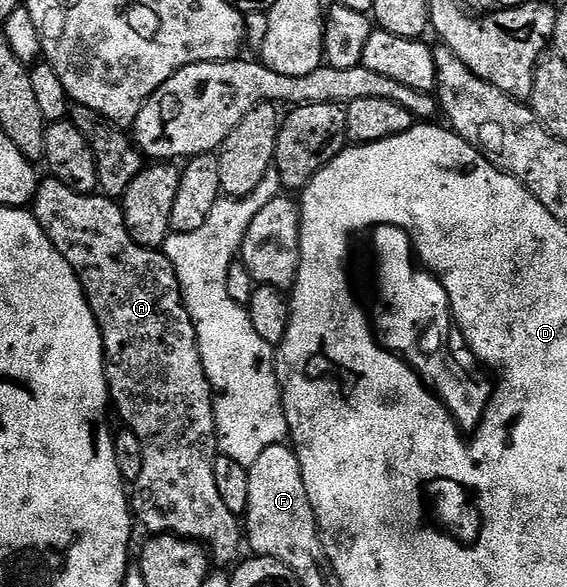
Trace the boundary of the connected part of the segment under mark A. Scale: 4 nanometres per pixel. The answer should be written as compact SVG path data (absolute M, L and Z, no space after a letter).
M48 177L41 182L40 187L36 190L36 198L30 204L30 210L42 225L44 232L47 233L48 240L54 245L54 249L58 249L58 253L62 253L62 257L66 257L70 269L74 269L74 273L80 278L84 296L88 298L88 304L94 313L102 337L104 376L108 382L108 397L111 406L114 408L115 414L116 411L120 414L120 419L124 422L121 424L127 430L132 431L142 445L142 473L138 473L138 481L130 495L130 506L135 522L139 526L141 523L148 530L148 533L178 535L182 539L195 539L205 544L210 552L210 559L213 564L232 562L232 564L235 564L241 558L242 523L236 514L230 509L226 509L226 501L222 501L222 497L218 493L218 484L214 481L214 461L218 454L218 444L216 442L216 418L214 417L214 405L212 404L212 390L200 360L196 330L192 324L188 306L184 304L184 295L180 291L180 282L174 273L174 265L164 255L163 250L152 250L135 243L134 237L129 233L124 220L123 206L117 200L110 199L103 193L83 195L74 189L70 189L62 181Z

